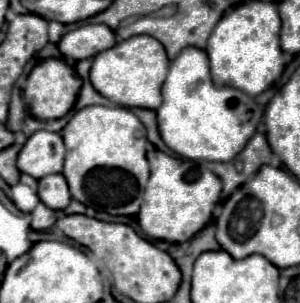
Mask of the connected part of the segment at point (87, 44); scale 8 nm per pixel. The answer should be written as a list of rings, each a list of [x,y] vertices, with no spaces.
[[[84,24],[62,36],[58,48],[64,56],[74,60],[92,58],[102,50],[116,46],[116,36],[110,26],[104,24]]]

